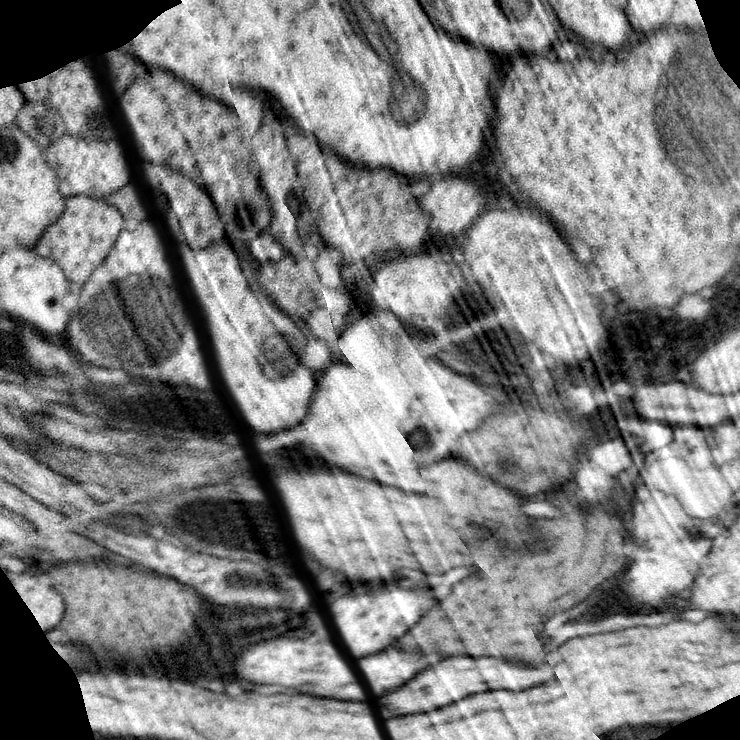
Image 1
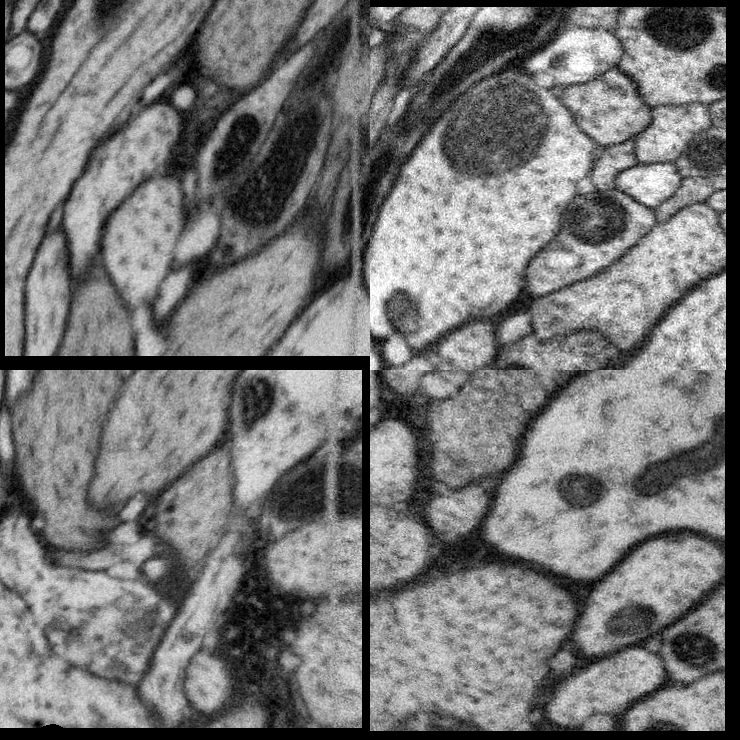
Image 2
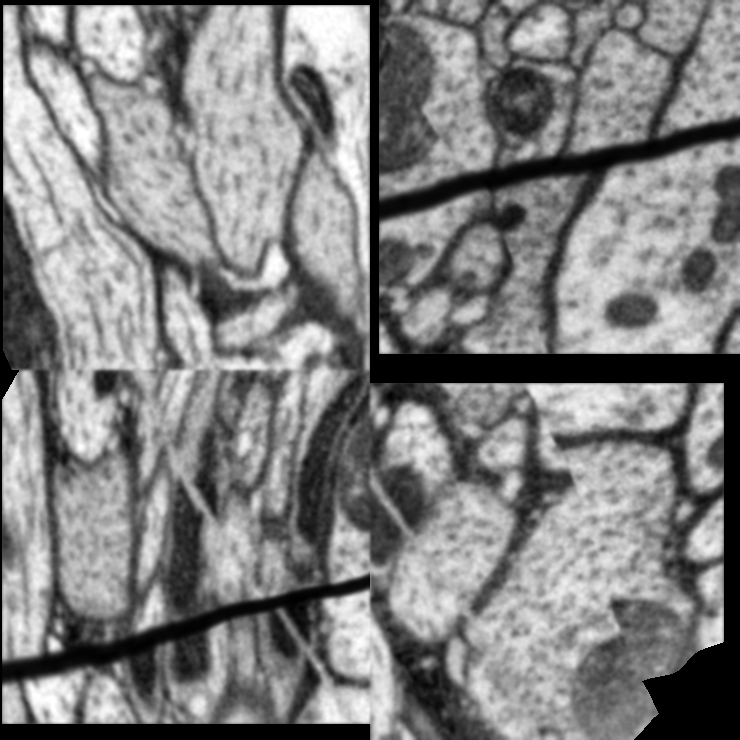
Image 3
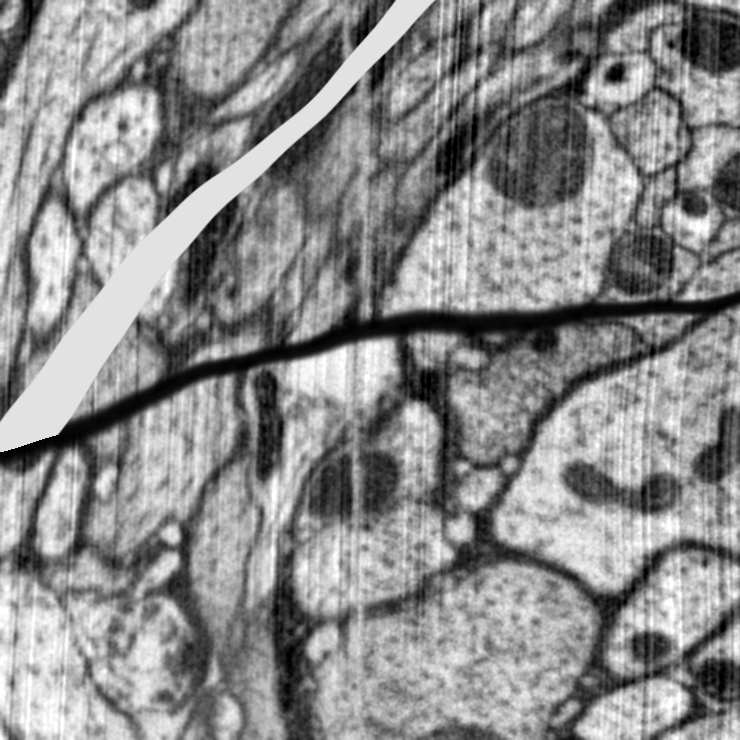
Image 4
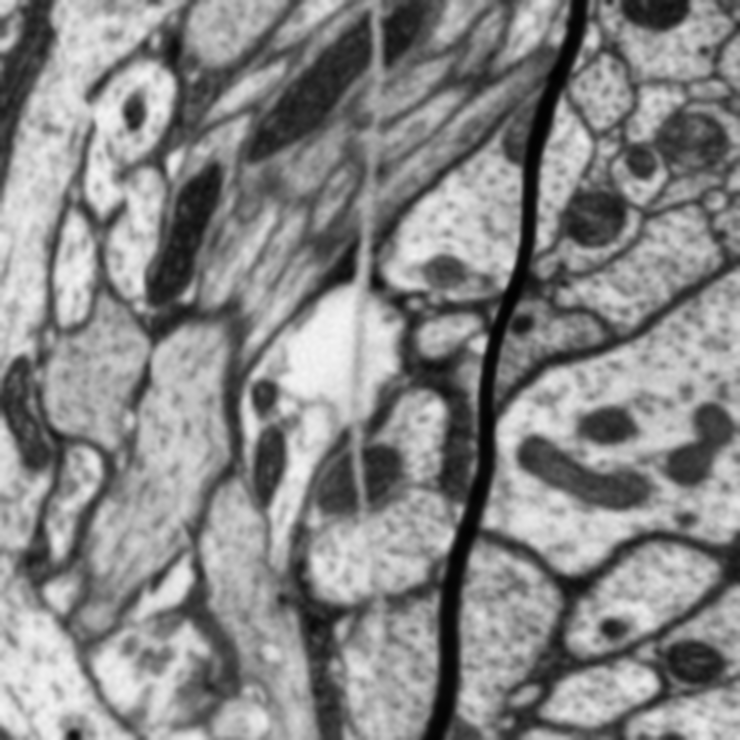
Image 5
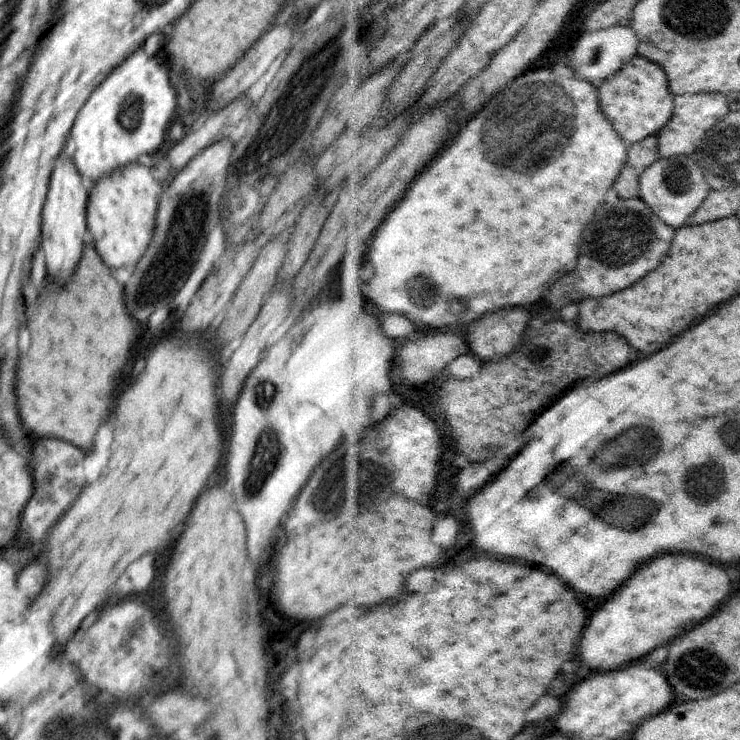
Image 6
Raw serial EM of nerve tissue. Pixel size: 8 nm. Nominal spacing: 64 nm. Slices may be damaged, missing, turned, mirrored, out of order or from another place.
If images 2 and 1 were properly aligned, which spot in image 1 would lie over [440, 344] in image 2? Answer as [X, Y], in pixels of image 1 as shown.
[288, 313]

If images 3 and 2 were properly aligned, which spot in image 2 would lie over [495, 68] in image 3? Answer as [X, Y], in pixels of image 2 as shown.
[593, 185]

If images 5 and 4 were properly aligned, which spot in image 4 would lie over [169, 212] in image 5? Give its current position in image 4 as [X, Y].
[158, 214]

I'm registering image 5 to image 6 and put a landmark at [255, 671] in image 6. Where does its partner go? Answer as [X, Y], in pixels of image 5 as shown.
[297, 658]

